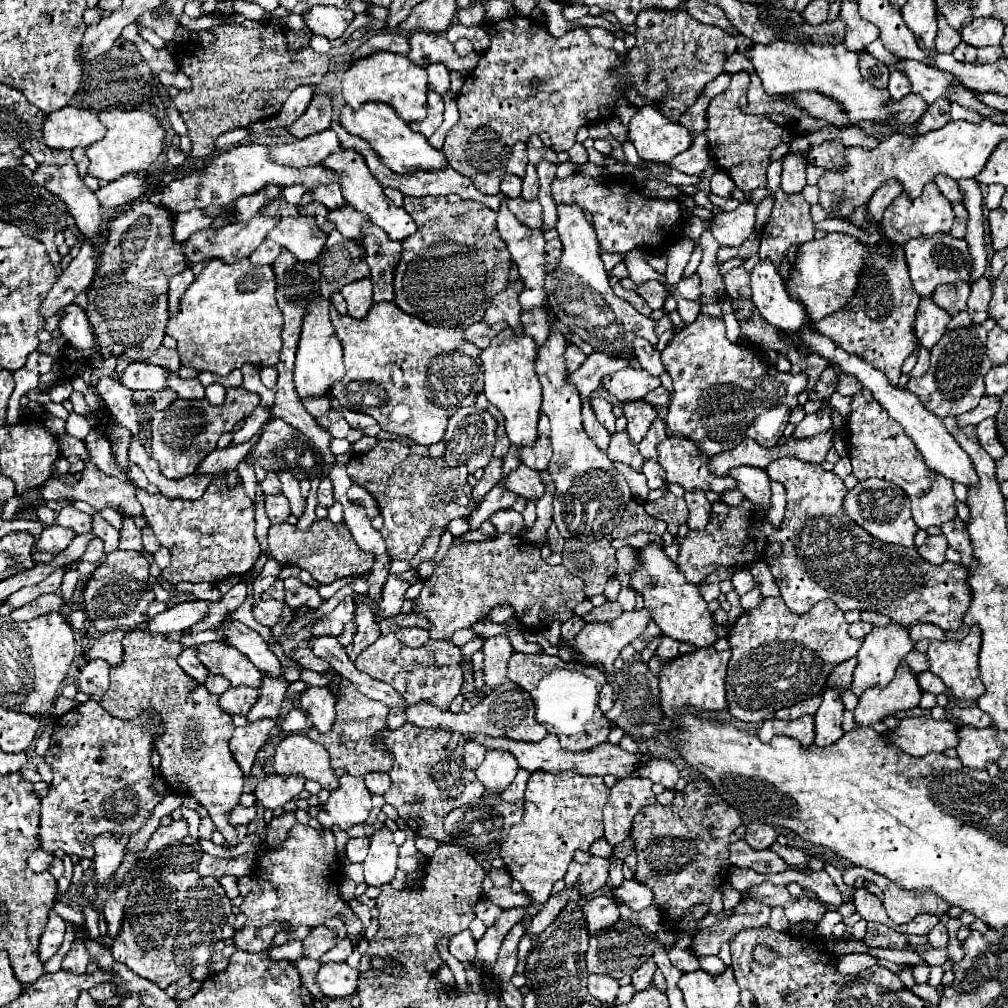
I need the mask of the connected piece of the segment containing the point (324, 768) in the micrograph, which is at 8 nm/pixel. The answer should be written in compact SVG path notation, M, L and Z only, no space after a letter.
M291 734L275 750L275 772L277 774L301 774L317 780L325 790L335 790L339 780L331 768L329 752L303 734Z

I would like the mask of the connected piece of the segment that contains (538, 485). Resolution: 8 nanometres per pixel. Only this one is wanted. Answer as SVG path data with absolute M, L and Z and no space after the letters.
M521 464L515 472L511 472L505 478L505 486L529 500L539 500L545 494L545 484L543 484L539 472L529 470L525 464Z

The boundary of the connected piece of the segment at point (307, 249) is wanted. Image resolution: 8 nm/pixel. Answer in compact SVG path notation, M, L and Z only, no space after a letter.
M279 196L277 200L273 198L267 206L261 208L261 212L281 216L281 224L275 226L275 230L269 232L267 238L291 250L297 256L297 260L317 262L325 246L327 234L319 230L313 218L299 214L299 208L295 204L289 204L283 196Z

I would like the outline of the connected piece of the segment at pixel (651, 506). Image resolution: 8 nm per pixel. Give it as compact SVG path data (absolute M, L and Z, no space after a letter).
M665 492L659 500L653 500L653 502L647 502L645 504L645 510L655 516L655 518L661 518L665 524L667 524L667 532L669 534L677 534L679 526L687 522L689 518L689 510L685 506L685 500L683 498L677 498L673 496L671 492Z

